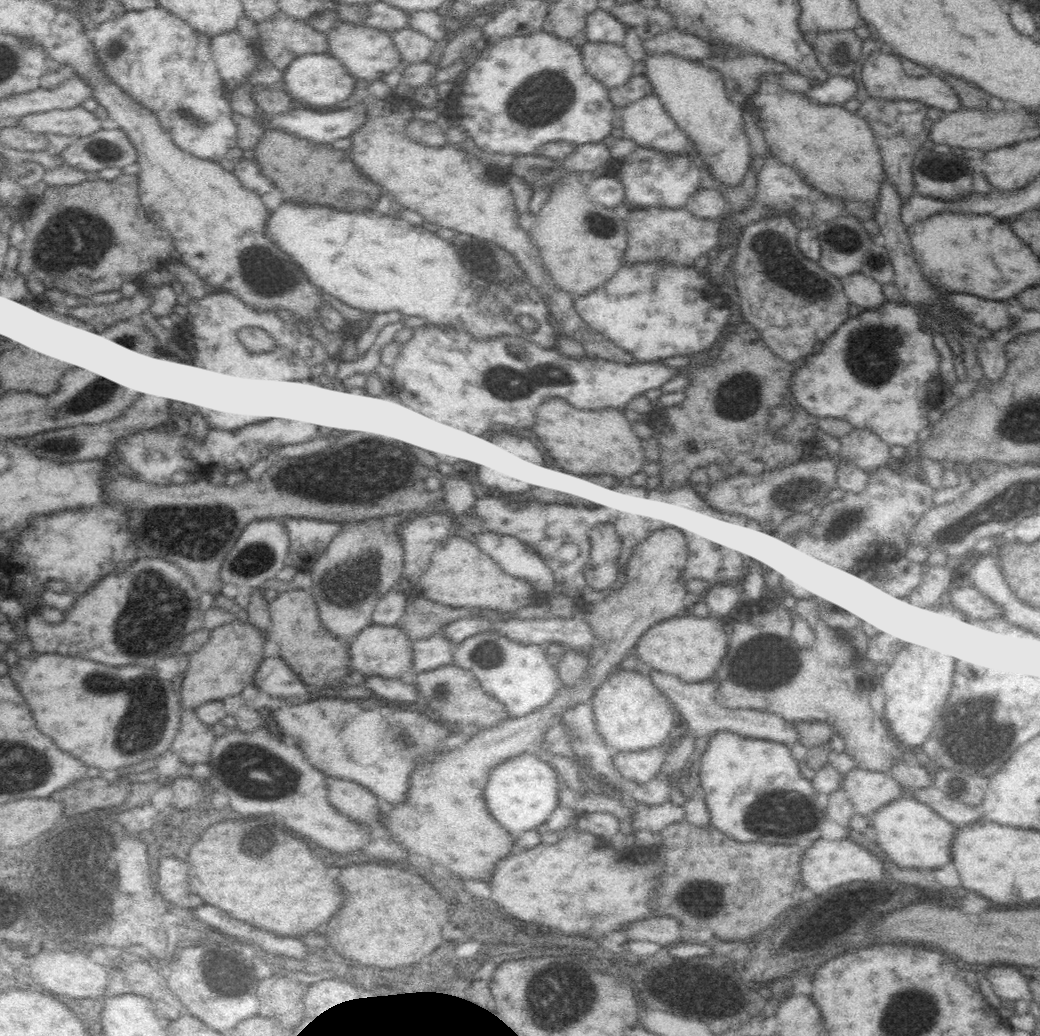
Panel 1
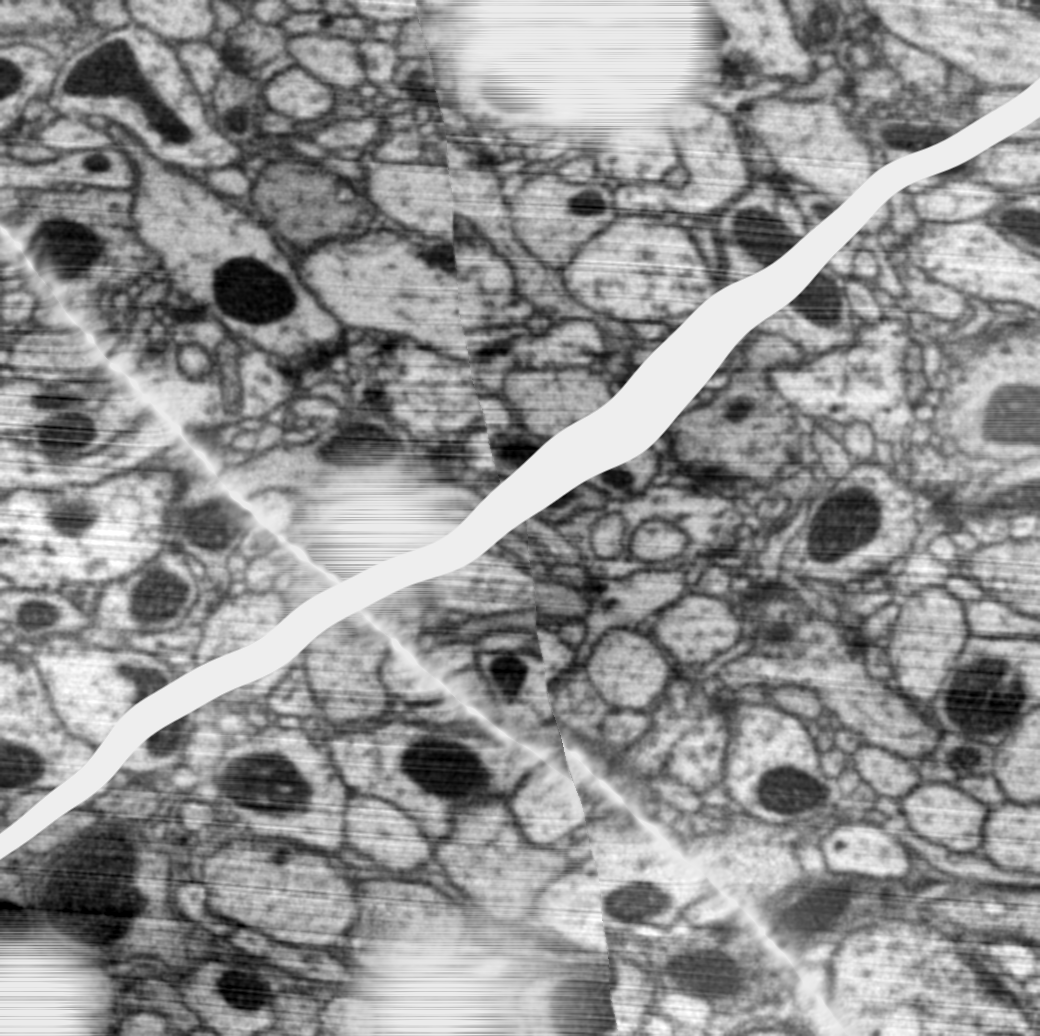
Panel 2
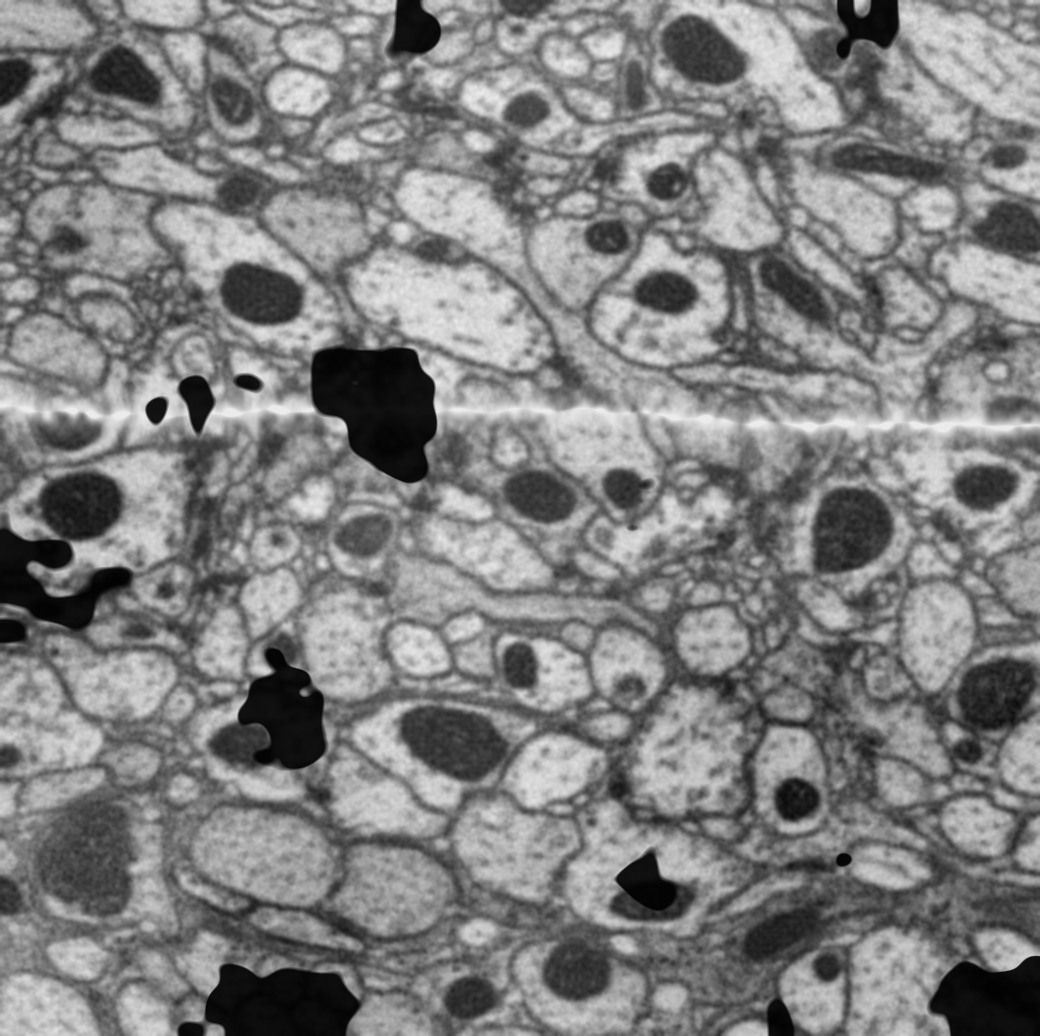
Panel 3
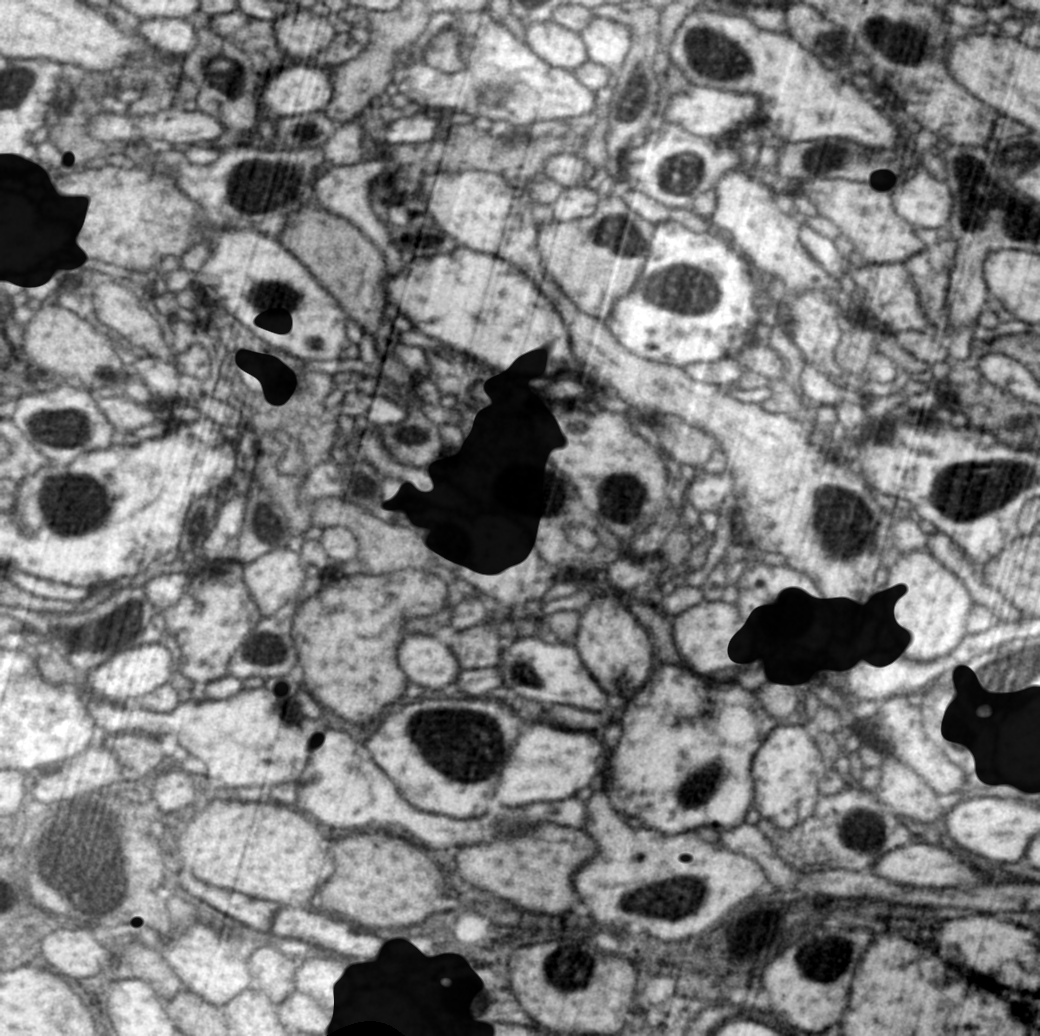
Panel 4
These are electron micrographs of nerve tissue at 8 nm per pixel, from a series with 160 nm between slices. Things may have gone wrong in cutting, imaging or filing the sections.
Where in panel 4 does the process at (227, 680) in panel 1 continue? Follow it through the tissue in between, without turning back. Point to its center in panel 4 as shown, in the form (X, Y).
(274, 580)

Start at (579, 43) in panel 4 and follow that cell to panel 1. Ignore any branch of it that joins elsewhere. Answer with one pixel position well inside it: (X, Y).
(611, 65)

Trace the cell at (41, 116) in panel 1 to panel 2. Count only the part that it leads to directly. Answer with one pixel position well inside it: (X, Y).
(67, 135)

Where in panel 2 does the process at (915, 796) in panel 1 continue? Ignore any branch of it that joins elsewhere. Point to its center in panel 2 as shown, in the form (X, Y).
(984, 789)

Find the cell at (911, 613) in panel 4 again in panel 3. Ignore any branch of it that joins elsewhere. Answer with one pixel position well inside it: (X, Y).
(937, 627)

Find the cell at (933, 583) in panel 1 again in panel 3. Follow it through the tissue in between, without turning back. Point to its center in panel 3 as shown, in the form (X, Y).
(924, 563)

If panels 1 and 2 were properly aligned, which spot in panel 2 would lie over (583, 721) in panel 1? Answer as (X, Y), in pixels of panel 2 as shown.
(587, 693)

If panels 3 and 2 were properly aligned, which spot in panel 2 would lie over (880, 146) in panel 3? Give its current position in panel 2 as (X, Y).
(870, 113)

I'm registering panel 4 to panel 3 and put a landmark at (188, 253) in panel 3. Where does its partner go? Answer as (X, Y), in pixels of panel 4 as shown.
(194, 253)

